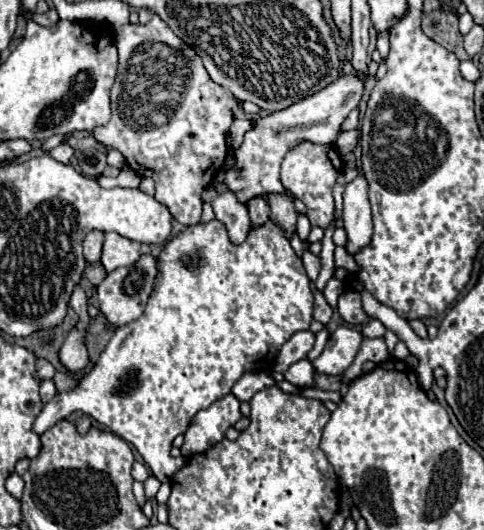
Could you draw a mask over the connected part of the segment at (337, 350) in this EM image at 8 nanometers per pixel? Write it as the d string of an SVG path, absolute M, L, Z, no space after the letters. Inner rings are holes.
M339 325L331 333L319 359L311 361L315 373L319 373L319 375L341 375L353 363L361 341L363 341L363 335L357 329L347 327L347 325Z

